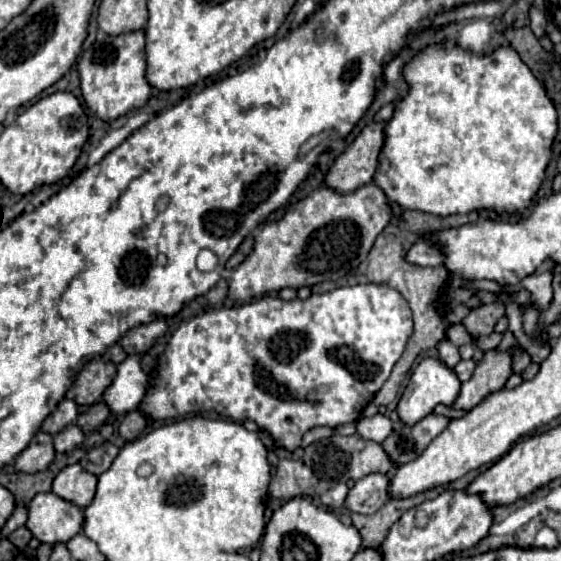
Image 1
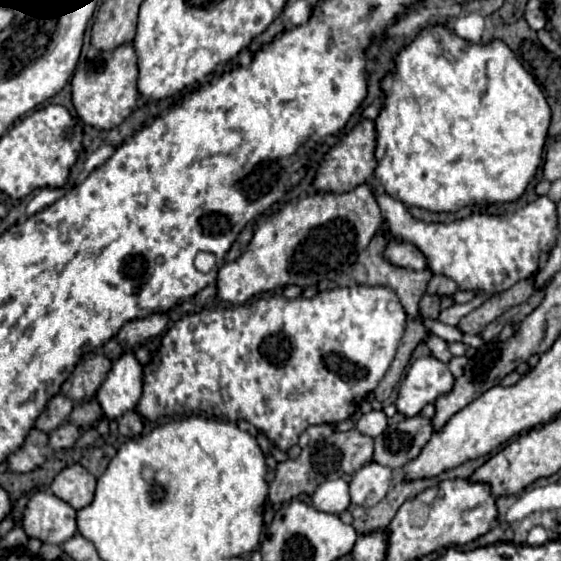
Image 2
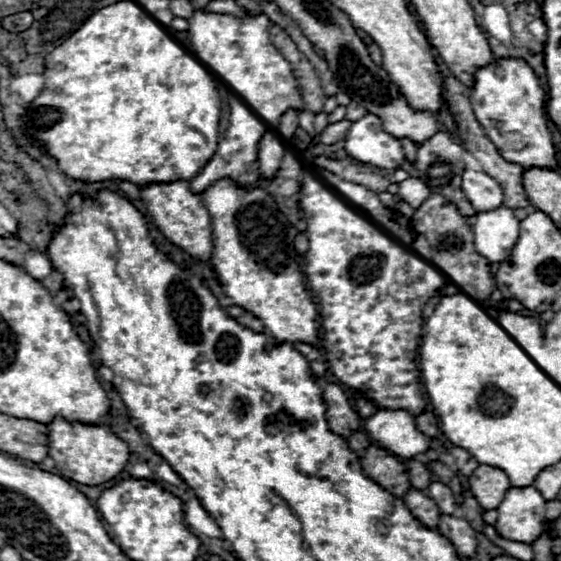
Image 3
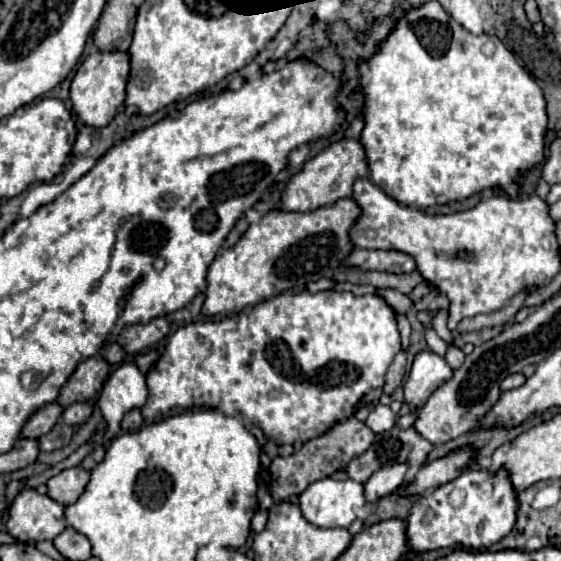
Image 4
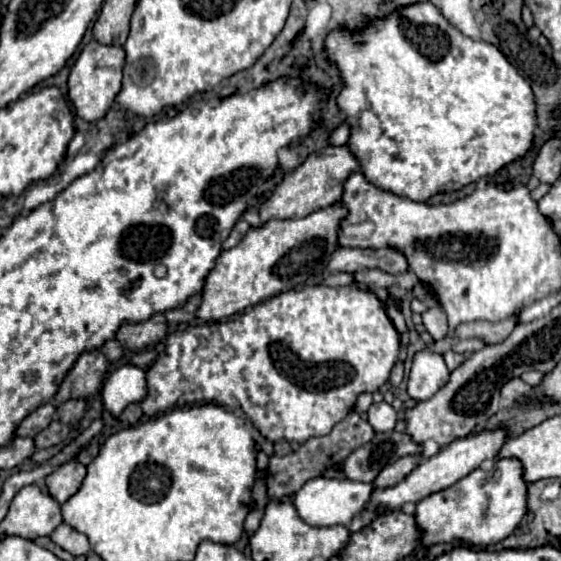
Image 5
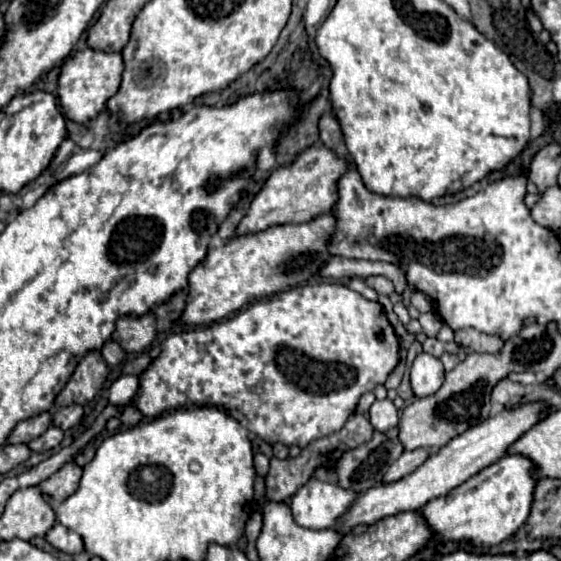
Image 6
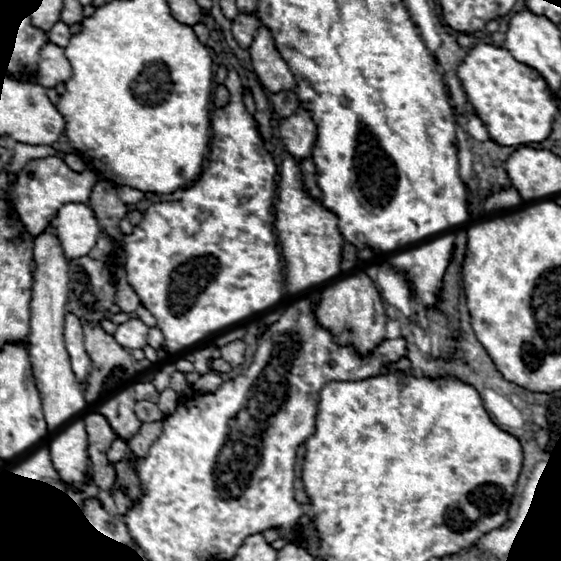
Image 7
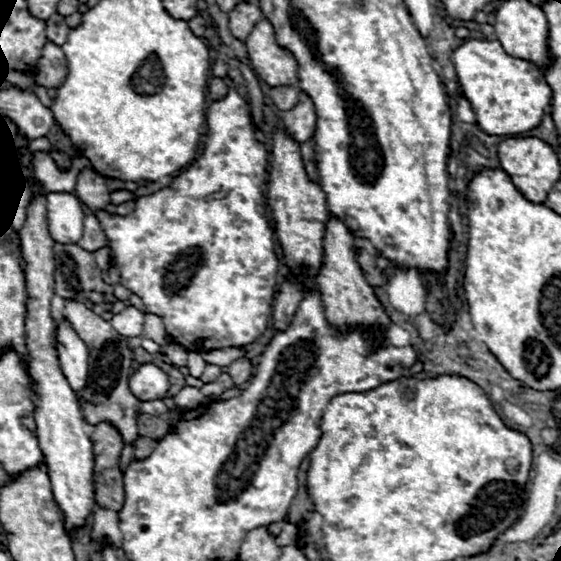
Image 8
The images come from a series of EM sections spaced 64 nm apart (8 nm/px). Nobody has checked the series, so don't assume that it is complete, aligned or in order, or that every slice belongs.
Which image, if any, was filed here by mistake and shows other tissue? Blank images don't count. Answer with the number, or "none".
none

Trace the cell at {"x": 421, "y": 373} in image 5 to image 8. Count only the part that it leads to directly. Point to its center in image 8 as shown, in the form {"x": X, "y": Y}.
{"x": 148, "y": 383}

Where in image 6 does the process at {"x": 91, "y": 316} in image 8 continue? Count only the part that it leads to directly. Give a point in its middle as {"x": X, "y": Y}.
{"x": 466, "y": 400}

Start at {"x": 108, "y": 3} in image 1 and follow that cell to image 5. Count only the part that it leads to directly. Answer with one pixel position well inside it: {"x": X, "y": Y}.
{"x": 113, "y": 27}

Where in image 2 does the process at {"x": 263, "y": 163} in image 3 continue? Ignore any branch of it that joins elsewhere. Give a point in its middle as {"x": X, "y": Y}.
{"x": 401, "y": 255}

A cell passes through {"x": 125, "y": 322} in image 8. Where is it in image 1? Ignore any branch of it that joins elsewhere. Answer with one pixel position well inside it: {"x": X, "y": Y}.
{"x": 378, "y": 429}

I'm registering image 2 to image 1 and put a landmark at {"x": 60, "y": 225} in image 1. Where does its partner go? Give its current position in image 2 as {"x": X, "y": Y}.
{"x": 63, "y": 227}

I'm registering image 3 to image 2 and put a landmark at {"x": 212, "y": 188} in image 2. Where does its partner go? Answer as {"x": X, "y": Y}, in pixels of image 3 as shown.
{"x": 192, "y": 346}

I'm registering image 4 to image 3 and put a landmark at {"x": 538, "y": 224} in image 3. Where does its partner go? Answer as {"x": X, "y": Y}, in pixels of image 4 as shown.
{"x": 341, "y": 542}

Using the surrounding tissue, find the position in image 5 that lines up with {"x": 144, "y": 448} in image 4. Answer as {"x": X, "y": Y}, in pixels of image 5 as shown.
{"x": 144, "y": 444}

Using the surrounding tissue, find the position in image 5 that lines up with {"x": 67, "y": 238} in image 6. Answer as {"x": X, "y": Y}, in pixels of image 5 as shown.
{"x": 70, "y": 242}

